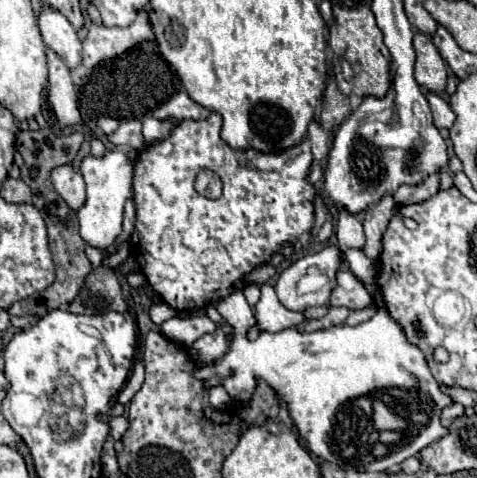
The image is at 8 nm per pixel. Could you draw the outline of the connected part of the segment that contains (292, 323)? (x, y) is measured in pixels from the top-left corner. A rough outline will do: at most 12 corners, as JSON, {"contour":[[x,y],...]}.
{"contour":[[268,283],[260,286],[255,305],[257,325],[249,339],[259,331],[283,331],[297,327],[303,313],[285,309]]}

